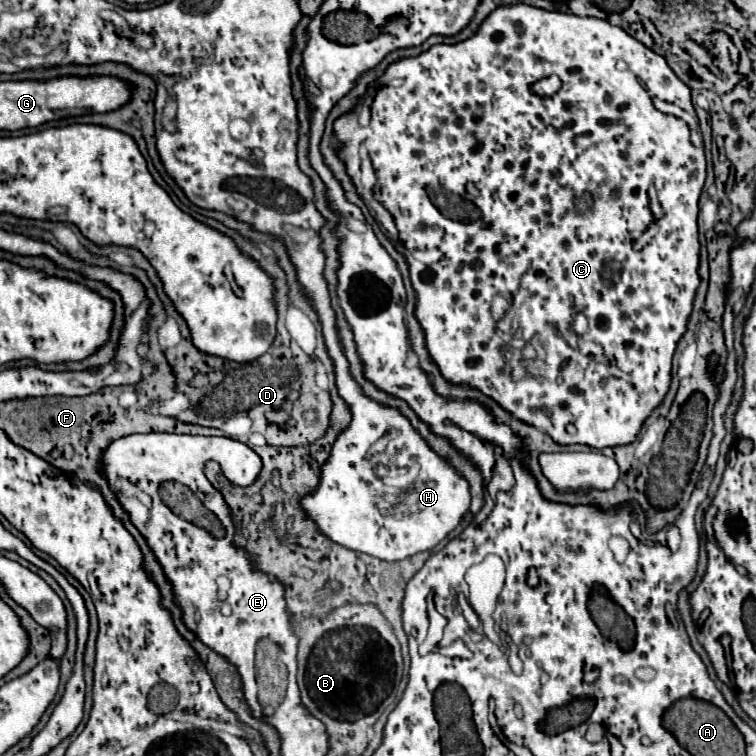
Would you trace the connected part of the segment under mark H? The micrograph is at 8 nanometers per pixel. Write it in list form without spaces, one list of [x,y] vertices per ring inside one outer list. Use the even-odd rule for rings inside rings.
[[[376,401],[376,439],[382,439],[390,429],[398,429],[400,433],[382,451],[374,451],[376,443],[360,443],[360,439],[336,439],[332,455],[322,467],[320,485],[312,495],[302,499],[302,507],[318,523],[318,529],[332,541],[384,561],[400,561],[436,547],[452,529],[458,527],[460,519],[470,507],[470,485],[444,457],[430,449],[426,439],[420,437],[420,433],[396,407],[380,405]]]

